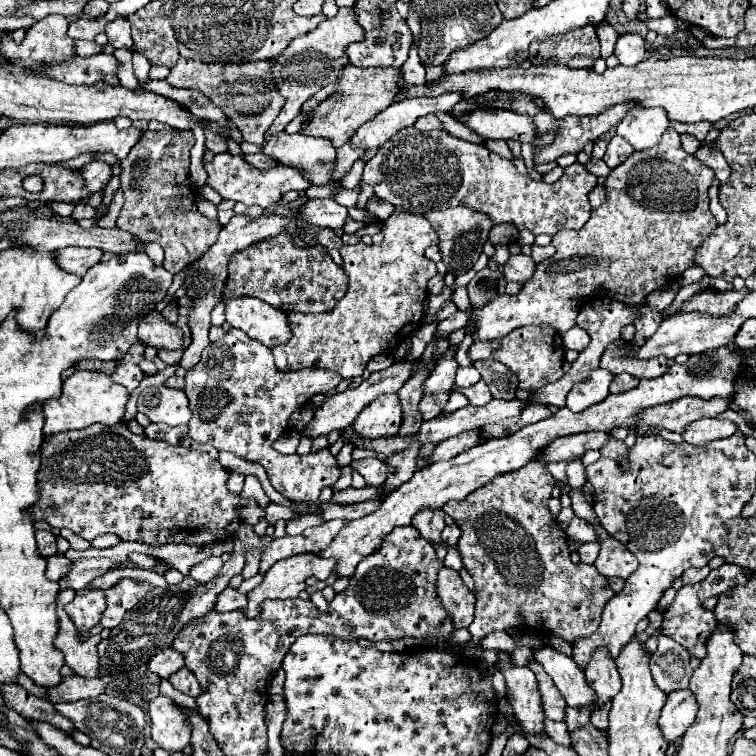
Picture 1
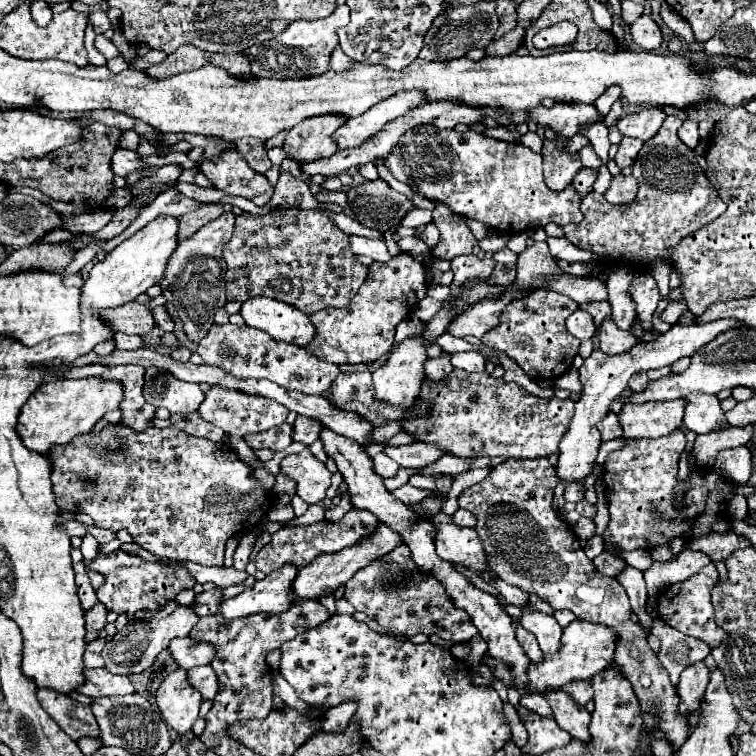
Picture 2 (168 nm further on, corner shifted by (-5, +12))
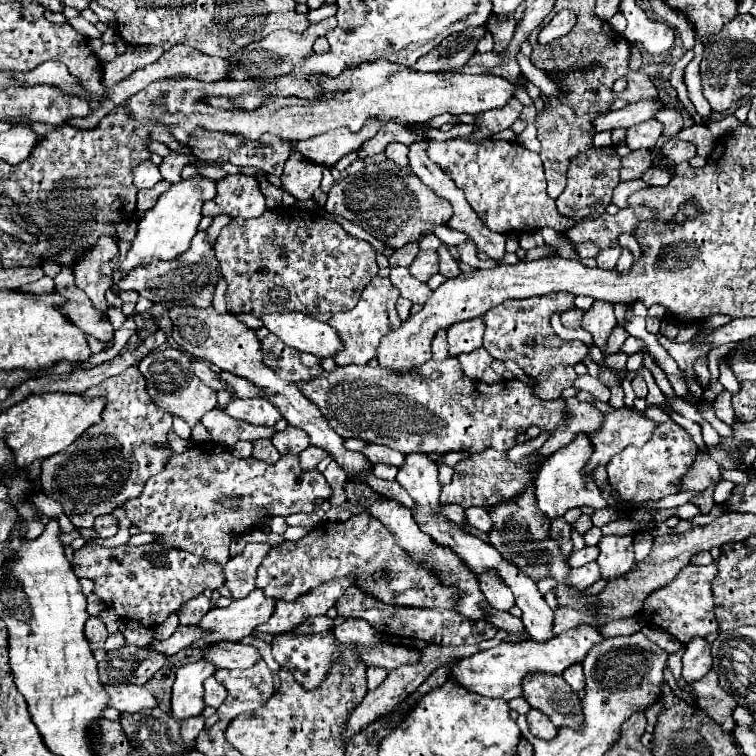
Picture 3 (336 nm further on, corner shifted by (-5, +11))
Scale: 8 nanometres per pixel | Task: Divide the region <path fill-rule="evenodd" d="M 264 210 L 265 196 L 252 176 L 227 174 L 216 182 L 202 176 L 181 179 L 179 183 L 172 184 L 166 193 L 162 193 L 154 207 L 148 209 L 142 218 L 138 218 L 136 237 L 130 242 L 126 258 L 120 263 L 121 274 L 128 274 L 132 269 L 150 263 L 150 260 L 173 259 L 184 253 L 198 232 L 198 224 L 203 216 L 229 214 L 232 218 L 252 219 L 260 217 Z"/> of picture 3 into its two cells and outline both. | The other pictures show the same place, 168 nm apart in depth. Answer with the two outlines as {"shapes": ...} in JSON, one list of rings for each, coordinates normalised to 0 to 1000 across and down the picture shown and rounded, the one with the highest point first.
{"shapes":[[[[324,230],[307,231],[284,241],[286,258],[270,267],[267,286],[303,283],[307,288],[333,290],[351,278],[351,259],[341,239]]],[[[261,233],[251,237],[239,237],[228,243],[228,249],[214,255],[188,288],[183,288],[180,313],[172,320],[172,329],[167,341],[159,348],[160,362],[169,362],[185,351],[198,348],[198,344],[222,344],[234,340],[250,329],[253,319],[262,307],[270,267],[282,263],[286,258],[284,239],[274,234]]]]}

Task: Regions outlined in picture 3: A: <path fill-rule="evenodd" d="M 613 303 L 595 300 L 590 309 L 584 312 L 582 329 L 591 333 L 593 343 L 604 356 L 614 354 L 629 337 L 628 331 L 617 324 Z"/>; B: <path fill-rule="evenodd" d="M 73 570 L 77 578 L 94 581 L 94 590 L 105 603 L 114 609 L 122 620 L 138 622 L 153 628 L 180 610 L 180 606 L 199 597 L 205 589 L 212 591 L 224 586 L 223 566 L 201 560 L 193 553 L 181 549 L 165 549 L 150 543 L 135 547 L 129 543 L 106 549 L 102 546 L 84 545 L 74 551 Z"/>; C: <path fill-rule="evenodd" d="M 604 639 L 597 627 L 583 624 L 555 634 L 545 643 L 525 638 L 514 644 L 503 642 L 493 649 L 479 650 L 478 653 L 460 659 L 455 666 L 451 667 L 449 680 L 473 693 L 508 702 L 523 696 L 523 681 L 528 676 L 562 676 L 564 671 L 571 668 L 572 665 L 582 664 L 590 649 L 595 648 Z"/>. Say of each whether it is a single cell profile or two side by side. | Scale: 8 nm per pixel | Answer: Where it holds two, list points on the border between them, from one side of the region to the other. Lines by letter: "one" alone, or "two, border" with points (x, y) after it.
A: two, border (618, 325), (607, 338), (607, 353)
B: one
C: one

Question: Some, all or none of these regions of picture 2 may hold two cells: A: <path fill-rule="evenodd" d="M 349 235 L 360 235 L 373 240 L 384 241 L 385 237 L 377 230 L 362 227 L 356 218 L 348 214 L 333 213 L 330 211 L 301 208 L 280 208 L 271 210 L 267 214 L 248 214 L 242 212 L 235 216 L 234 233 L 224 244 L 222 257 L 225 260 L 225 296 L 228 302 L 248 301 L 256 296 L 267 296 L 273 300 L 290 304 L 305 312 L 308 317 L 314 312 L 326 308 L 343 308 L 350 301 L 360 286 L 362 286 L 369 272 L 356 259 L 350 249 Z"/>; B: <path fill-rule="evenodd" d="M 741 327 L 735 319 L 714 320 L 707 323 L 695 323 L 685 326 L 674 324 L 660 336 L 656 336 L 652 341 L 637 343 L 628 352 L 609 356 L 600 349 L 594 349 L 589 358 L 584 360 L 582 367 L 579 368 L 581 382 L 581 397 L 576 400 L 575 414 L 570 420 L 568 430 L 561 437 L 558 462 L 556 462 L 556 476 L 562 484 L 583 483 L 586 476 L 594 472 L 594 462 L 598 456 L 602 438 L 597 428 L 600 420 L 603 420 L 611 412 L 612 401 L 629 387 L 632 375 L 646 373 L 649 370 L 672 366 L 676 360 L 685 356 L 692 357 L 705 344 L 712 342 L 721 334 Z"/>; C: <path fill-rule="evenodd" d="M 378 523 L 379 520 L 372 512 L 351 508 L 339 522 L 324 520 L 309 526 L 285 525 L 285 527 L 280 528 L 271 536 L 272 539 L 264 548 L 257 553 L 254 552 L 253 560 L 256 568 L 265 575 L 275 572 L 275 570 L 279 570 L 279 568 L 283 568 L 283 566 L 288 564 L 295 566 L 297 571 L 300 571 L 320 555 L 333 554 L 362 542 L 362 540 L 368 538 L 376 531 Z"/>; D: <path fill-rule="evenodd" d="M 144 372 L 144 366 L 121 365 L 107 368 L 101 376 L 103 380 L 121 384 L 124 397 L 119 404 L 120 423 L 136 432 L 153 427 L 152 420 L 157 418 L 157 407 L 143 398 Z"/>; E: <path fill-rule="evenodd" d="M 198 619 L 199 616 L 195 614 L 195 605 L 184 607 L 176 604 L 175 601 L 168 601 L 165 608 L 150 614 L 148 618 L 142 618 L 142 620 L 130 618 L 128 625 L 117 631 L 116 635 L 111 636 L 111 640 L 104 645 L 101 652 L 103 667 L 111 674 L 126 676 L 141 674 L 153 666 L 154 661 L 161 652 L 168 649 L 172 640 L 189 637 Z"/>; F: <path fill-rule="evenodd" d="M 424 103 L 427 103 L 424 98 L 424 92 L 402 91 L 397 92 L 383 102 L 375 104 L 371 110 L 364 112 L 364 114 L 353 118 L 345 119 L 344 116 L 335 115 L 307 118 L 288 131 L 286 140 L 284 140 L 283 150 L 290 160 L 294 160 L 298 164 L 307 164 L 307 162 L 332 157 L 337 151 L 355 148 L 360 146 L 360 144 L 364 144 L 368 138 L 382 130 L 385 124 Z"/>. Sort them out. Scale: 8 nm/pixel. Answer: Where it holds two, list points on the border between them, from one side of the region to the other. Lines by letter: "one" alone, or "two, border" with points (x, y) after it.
A: two, border (326, 212), (338, 226), (349, 234)
B: one
C: one
D: one
E: one
F: two, border (346, 119), (331, 135), (337, 150)

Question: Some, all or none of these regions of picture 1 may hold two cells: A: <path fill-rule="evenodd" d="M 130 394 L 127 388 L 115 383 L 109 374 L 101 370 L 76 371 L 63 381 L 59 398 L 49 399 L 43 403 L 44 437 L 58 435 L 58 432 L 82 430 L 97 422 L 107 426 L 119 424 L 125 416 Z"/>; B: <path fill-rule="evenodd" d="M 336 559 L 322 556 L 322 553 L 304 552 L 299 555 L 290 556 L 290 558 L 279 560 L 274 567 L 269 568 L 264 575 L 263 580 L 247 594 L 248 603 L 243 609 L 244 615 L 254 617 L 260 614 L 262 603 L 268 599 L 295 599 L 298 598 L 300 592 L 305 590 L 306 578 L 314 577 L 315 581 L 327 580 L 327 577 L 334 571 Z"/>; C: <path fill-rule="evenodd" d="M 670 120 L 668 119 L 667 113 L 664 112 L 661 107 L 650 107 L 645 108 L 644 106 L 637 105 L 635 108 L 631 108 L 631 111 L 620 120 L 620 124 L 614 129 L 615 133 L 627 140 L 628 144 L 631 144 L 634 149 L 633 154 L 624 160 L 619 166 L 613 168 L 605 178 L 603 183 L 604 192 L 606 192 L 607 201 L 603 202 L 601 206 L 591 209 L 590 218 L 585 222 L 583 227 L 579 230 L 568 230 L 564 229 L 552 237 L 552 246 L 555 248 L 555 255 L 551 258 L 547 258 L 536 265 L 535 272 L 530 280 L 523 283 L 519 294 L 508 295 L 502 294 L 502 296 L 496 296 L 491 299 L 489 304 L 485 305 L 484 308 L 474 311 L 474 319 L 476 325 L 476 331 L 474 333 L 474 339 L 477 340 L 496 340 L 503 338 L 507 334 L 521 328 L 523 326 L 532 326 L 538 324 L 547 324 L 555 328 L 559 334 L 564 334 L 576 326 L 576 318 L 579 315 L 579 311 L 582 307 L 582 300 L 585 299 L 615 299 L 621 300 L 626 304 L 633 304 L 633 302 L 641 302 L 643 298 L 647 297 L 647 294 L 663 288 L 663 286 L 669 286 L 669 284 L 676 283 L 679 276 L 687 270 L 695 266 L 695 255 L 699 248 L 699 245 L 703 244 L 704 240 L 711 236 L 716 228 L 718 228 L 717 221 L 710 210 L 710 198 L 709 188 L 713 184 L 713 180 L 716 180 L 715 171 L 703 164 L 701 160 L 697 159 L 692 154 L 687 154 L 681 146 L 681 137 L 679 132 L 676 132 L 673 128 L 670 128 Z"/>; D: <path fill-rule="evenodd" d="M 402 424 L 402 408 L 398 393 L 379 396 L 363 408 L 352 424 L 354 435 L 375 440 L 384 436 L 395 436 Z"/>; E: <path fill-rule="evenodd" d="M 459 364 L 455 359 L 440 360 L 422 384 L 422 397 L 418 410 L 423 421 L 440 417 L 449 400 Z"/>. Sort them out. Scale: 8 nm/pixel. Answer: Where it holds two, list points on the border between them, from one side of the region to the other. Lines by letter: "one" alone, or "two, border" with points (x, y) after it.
A: one
B: one
C: two, border (669, 127), (660, 136), (657, 143), (634, 151)
D: one
E: two, border (449, 392), (442, 391), (422, 395)

